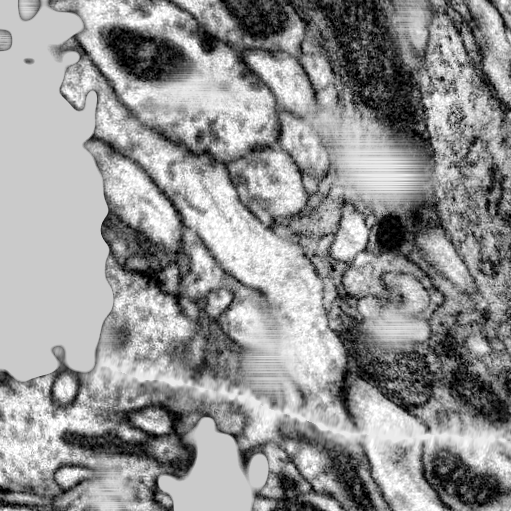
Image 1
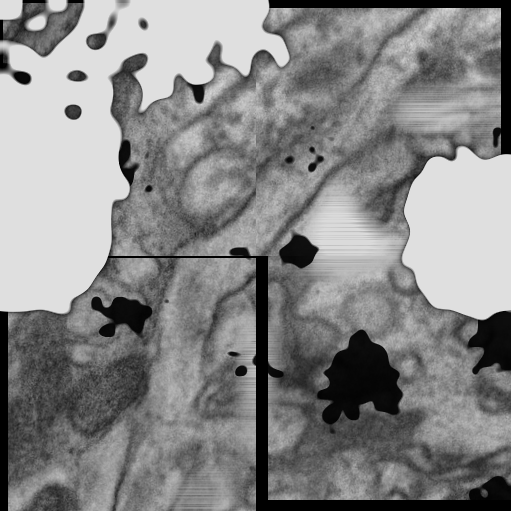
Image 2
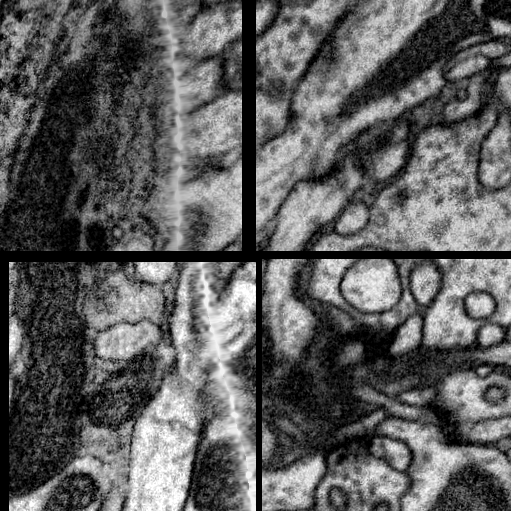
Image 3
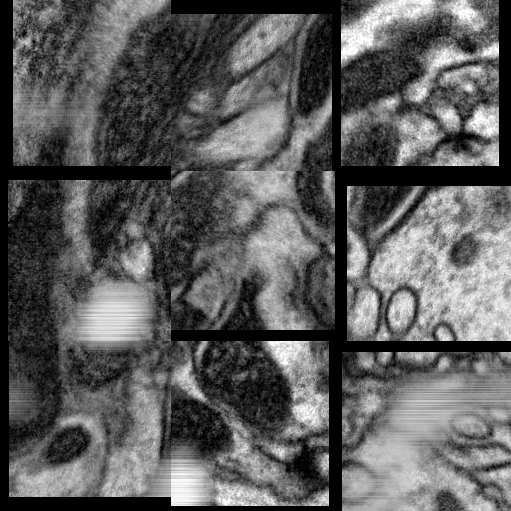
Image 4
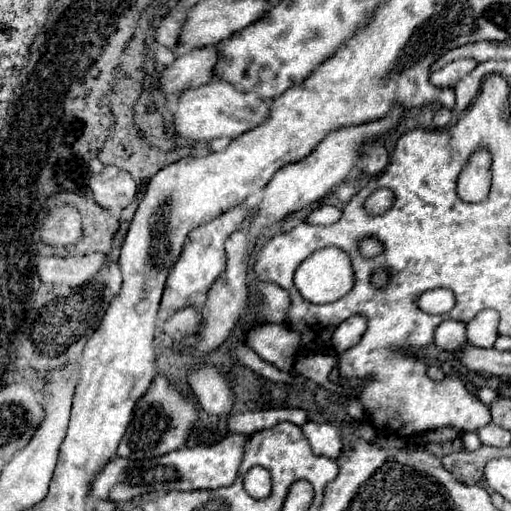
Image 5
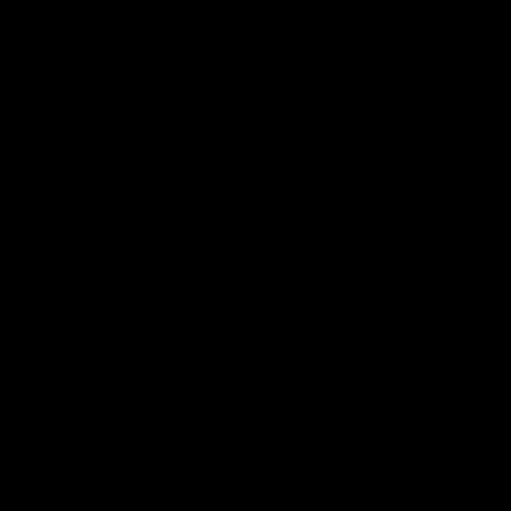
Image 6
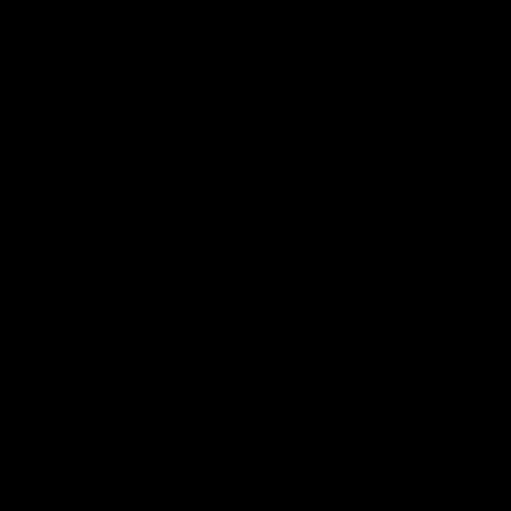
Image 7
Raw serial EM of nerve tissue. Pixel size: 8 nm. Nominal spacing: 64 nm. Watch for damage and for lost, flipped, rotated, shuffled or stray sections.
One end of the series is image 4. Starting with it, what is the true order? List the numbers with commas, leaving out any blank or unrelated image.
4, 3, 5, 2, 1

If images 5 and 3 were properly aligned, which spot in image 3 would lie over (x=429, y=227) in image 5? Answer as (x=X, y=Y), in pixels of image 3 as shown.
(x=456, y=217)

